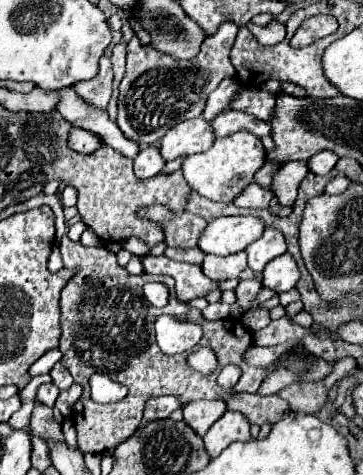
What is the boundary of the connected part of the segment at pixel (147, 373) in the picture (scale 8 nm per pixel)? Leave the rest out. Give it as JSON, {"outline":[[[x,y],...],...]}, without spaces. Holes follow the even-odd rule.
{"outline":[[[68,236],[62,238],[60,242],[60,254],[62,254],[62,262],[66,268],[78,268],[76,276],[70,278],[70,282],[64,286],[62,290],[62,300],[60,300],[60,306],[62,306],[62,336],[60,336],[60,352],[62,352],[62,364],[70,370],[70,374],[74,376],[74,382],[82,386],[82,396],[78,398],[78,402],[72,406],[72,422],[74,422],[74,428],[76,428],[76,440],[78,440],[78,446],[84,450],[84,452],[104,452],[108,448],[116,448],[120,442],[124,442],[128,436],[132,436],[142,420],[142,410],[144,410],[144,404],[148,398],[152,396],[176,396],[180,400],[180,406],[184,408],[186,404],[190,404],[192,400],[200,399],[220,399],[226,400],[230,394],[238,394],[238,392],[256,392],[260,388],[260,384],[264,382],[264,378],[276,370],[274,364],[266,366],[266,368],[252,368],[244,362],[244,354],[248,348],[252,348],[254,344],[254,338],[252,334],[248,332],[248,328],[240,322],[240,320],[214,320],[214,322],[206,322],[200,312],[196,310],[190,310],[188,304],[182,304],[176,300],[174,296],[174,280],[170,276],[150,276],[150,274],[140,274],[140,276],[132,276],[128,274],[124,268],[120,268],[116,264],[116,254],[112,254],[110,250],[106,250],[104,246],[92,246],[92,248],[84,248],[80,242],[72,242]],[[146,282],[162,282],[168,286],[168,304],[166,308],[154,308],[144,292],[142,292],[142,286]],[[160,314],[170,314],[170,316],[180,316],[182,314],[182,320],[188,320],[188,322],[198,322],[204,330],[204,338],[200,340],[200,346],[210,346],[218,358],[218,364],[220,366],[226,366],[226,364],[236,364],[242,368],[242,376],[236,384],[236,388],[232,392],[226,392],[224,388],[220,388],[216,384],[216,376],[218,372],[214,374],[200,374],[196,370],[192,370],[188,366],[188,352],[184,354],[176,354],[176,356],[166,356],[164,352],[160,352],[156,340],[154,340],[154,322],[156,322],[156,316]],[[92,374],[106,374],[110,376],[114,382],[120,382],[128,388],[128,396],[118,402],[118,404],[96,404],[90,400],[90,386],[88,386],[88,378]]]}

